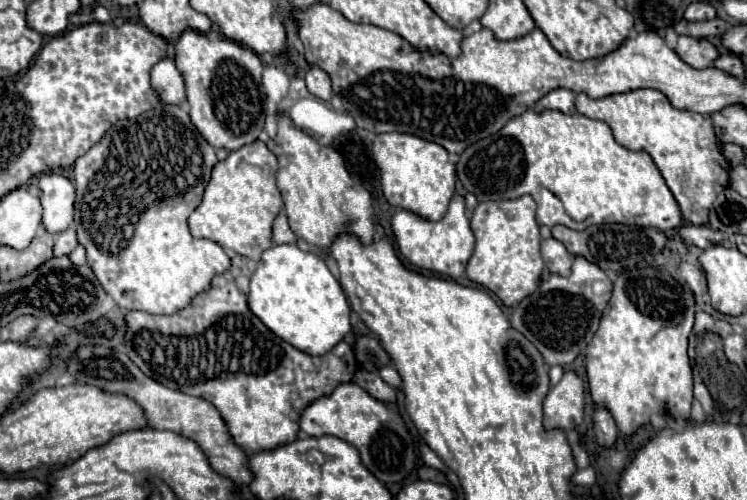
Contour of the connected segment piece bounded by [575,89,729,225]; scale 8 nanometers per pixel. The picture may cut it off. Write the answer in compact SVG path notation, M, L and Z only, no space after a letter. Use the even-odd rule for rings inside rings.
M635 89L627 93L589 99L585 93L575 97L577 113L605 121L617 143L627 149L649 153L675 195L683 217L693 225L705 225L711 205L719 191L729 185L729 163L719 151L719 141L711 125L711 115L679 111L657 89Z

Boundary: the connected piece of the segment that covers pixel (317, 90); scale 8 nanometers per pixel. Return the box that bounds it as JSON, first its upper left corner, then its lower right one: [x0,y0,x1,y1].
[305,67,333,101]

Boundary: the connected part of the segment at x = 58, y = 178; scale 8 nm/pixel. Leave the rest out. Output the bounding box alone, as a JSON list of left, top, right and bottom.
[37,173,75,233]

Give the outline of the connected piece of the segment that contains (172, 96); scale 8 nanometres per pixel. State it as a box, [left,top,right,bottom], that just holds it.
[151,57,185,103]

